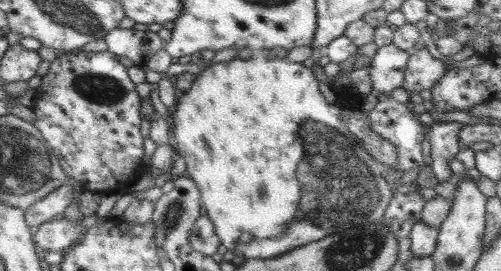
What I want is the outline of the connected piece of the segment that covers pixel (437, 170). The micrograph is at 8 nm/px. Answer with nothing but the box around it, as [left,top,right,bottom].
[424,122,463,183]

